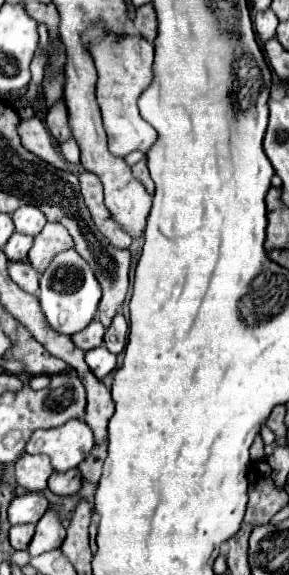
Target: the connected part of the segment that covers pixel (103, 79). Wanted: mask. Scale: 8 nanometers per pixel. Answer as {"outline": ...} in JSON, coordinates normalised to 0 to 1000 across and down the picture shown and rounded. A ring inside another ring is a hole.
{"outline":[[[311,45],[291,56],[291,66],[311,80],[311,94],[339,122],[332,163],[339,163],[339,181],[353,188],[360,226],[374,233],[381,264],[401,271],[436,271],[464,261],[505,268],[519,254],[533,254],[547,233],[505,209],[491,209],[478,195],[478,170],[526,146],[533,136],[533,122],[526,122],[533,80],[484,63],[436,63],[415,73],[401,73],[401,66],[388,66],[374,56],[332,45]]]}

